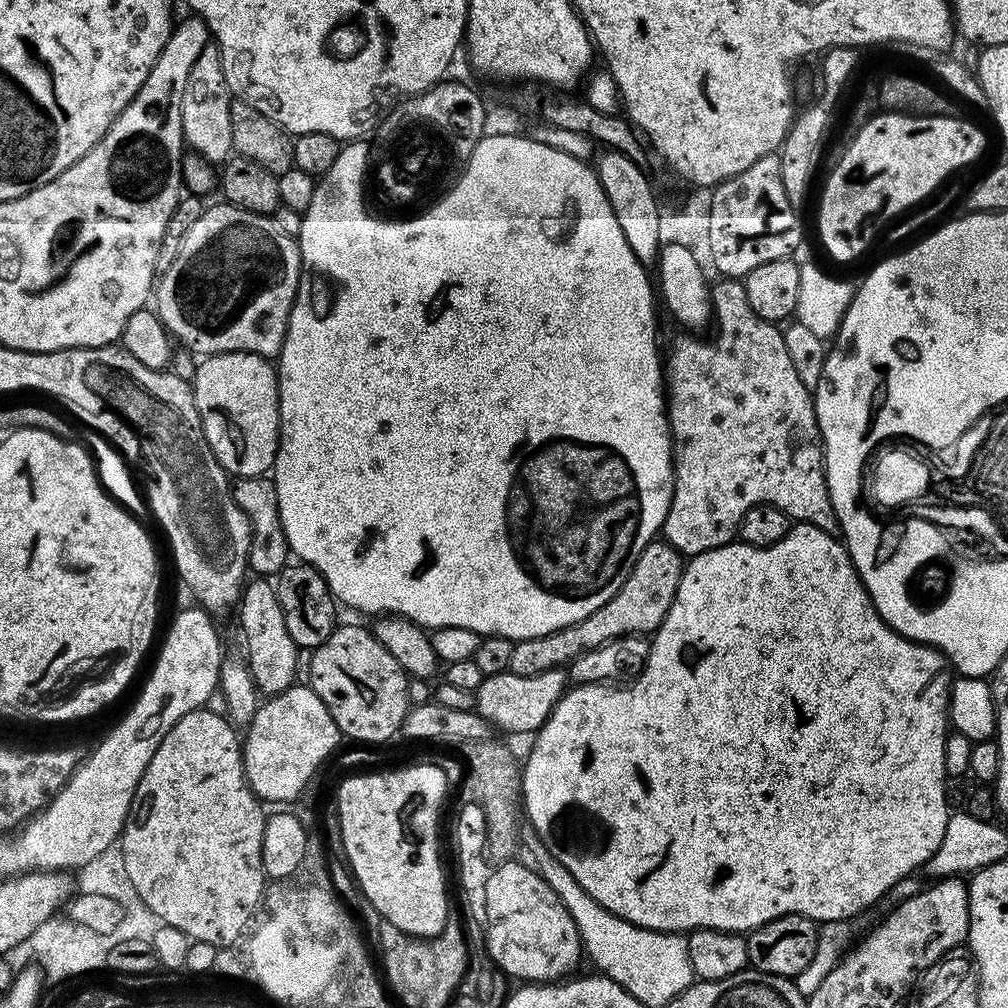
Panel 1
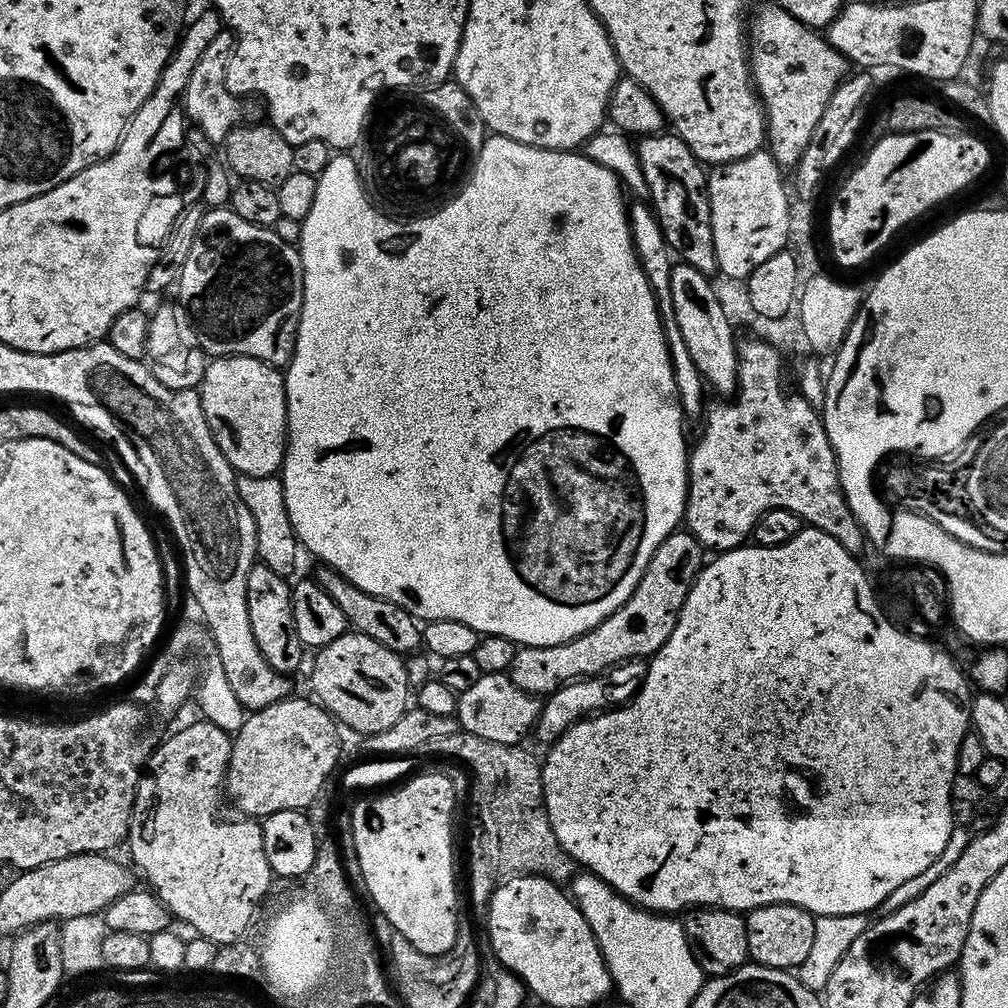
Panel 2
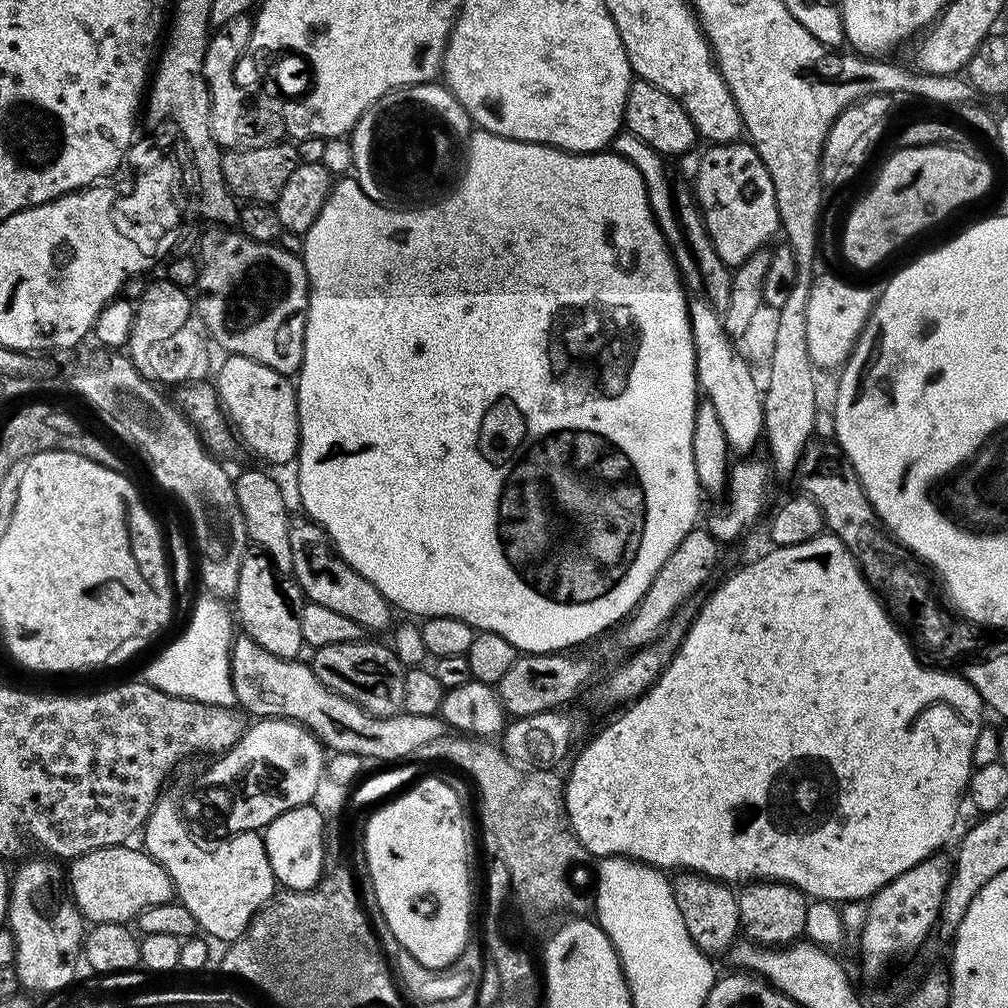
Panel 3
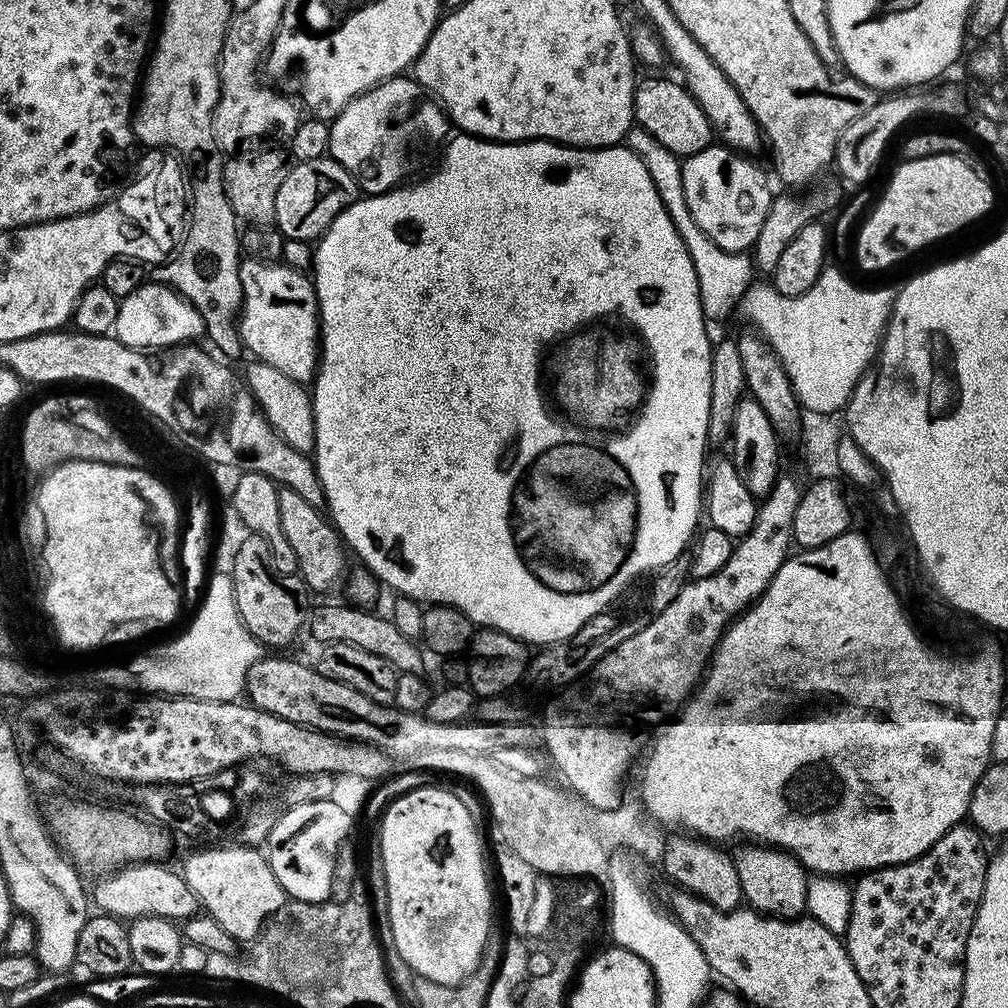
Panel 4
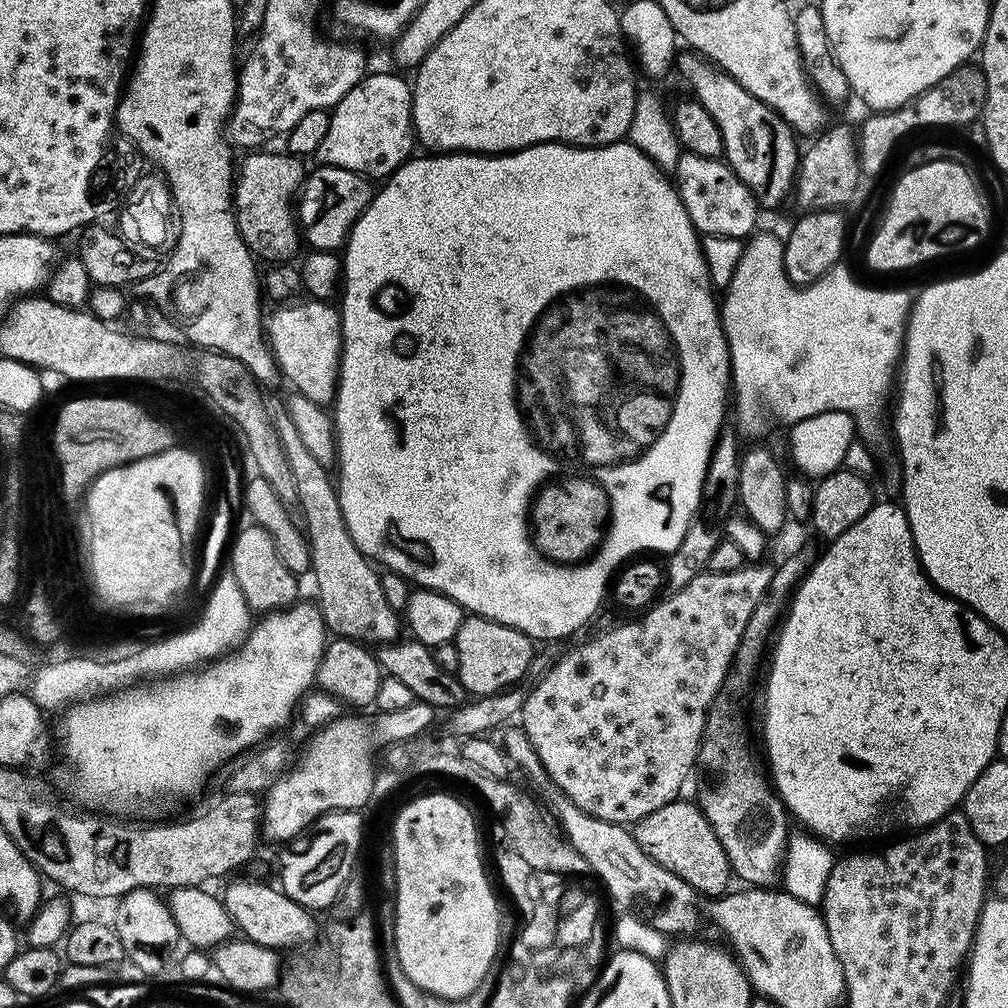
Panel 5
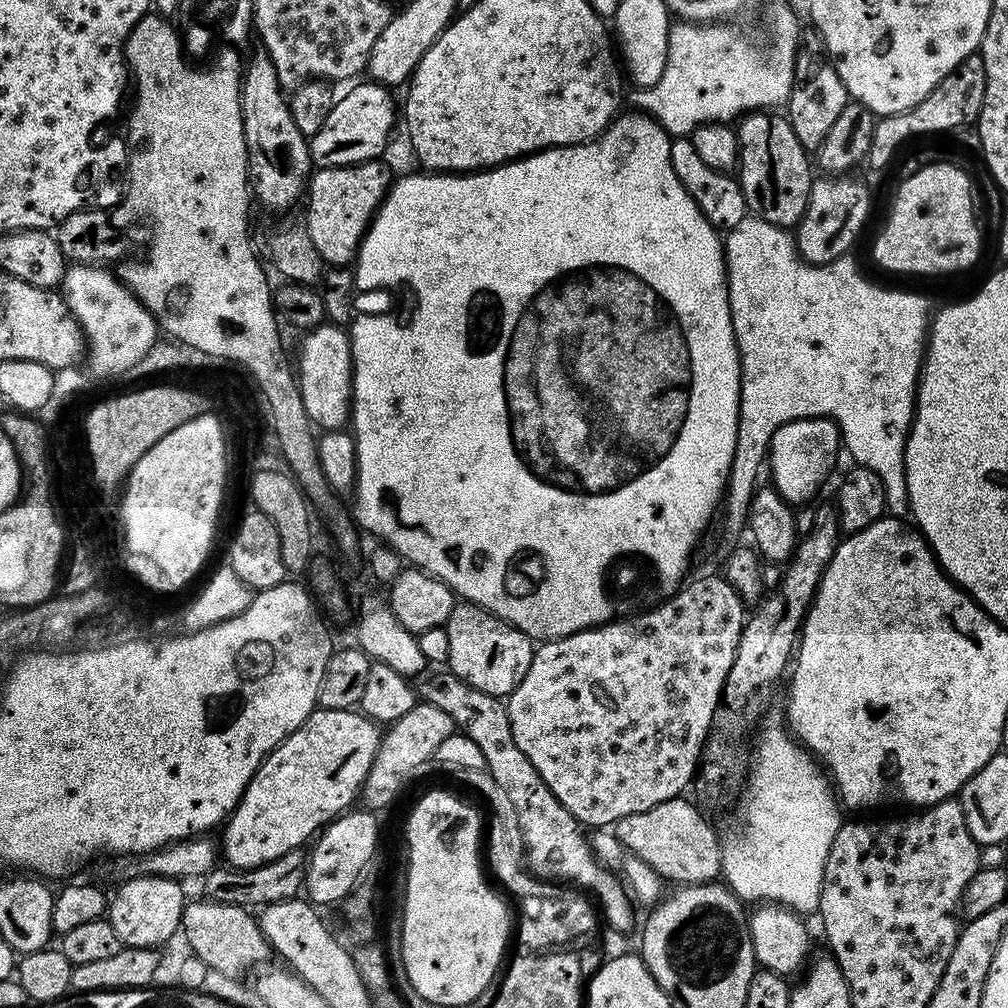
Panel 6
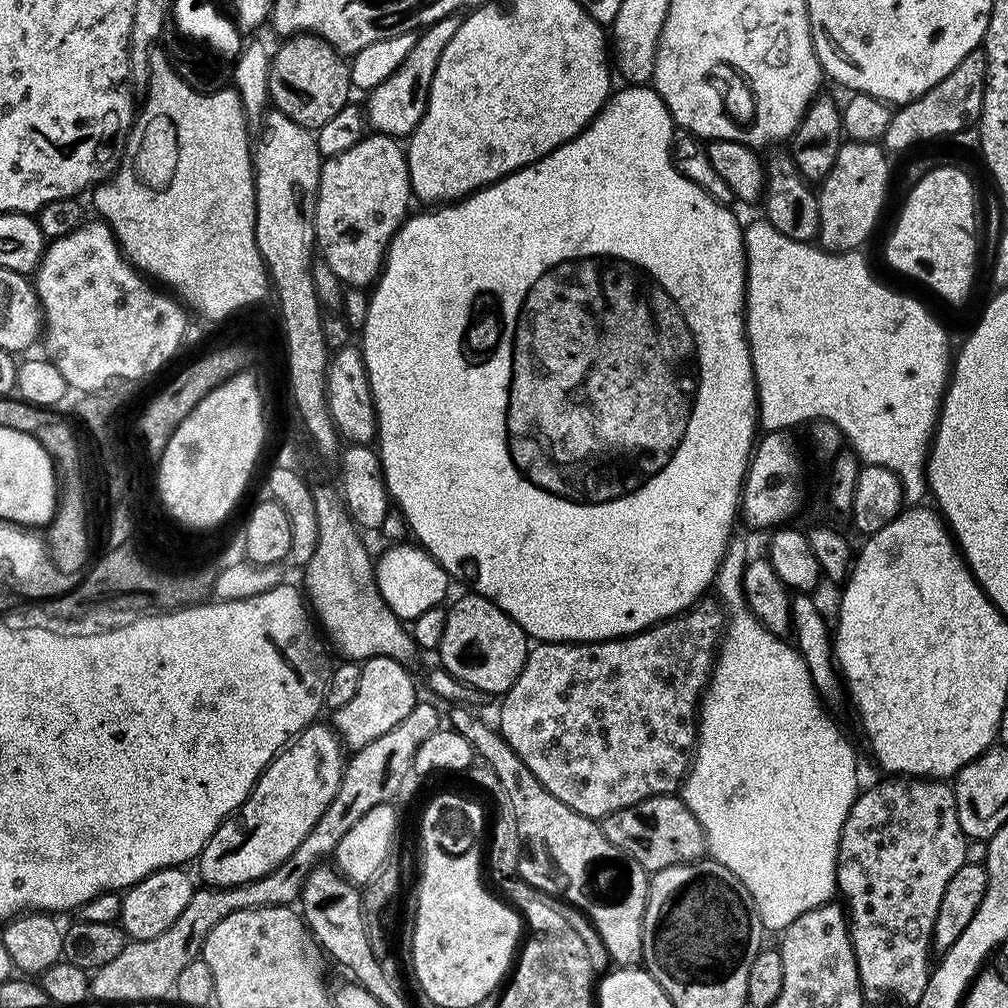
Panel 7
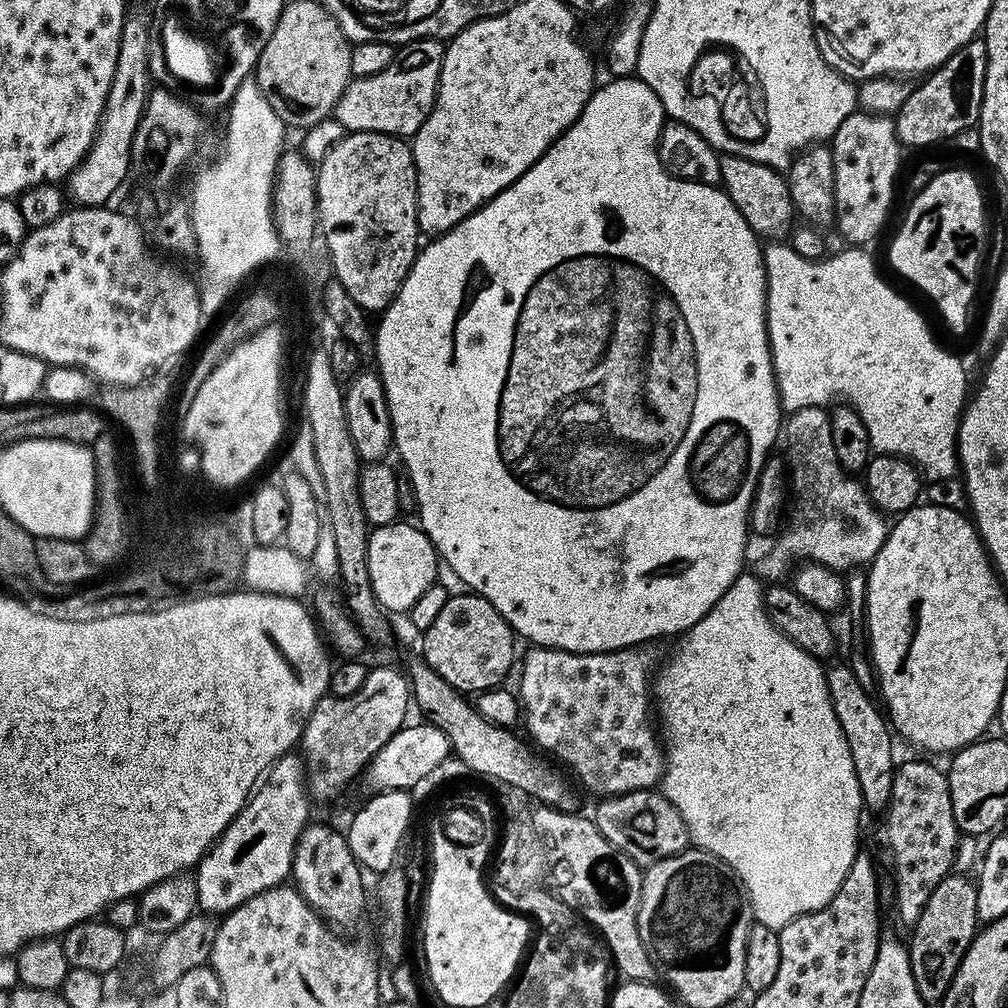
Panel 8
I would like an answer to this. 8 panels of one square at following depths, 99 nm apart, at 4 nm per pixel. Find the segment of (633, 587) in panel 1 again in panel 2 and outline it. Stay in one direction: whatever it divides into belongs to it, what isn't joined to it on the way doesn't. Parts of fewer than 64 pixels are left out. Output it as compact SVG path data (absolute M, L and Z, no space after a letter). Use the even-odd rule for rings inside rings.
M687 530L672 532L658 546L658 550L654 550L650 562L646 562L646 570L638 586L634 586L634 594L630 594L630 598L626 598L626 602L622 602L614 614L573 640L554 646L517 647L514 662L510 662L506 675L514 682L514 686L518 686L518 690L526 690L537 698L547 698L557 692L562 684L600 676L615 664L623 666L655 656L666 638L674 634L686 594L690 594L690 586L705 563L705 548Z

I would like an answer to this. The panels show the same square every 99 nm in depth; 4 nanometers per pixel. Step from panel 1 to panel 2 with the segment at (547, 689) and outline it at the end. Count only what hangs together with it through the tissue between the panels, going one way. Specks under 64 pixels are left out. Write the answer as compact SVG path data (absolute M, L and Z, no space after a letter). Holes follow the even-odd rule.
M485 672L470 686L470 690L459 693L456 697L455 718L459 721L459 727L465 732L474 734L478 738L486 738L486 742L502 742L503 744L520 744L523 736L533 731L536 720L540 717L542 704L535 696L531 696L526 690L518 690L514 682L503 672Z

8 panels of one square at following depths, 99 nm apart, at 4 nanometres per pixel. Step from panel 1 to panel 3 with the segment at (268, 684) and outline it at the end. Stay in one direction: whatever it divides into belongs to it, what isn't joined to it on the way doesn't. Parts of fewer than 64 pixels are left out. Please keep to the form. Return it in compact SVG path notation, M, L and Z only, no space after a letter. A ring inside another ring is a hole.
M249 550L242 558L242 570L238 570L238 586L234 597L234 612L238 617L238 624L242 627L243 635L254 638L262 650L270 650L278 658L295 660L301 655L300 651L305 651L306 645L302 638L302 610L305 606L304 591L296 584L291 575L279 572L272 565L272 560L266 553L259 550Z

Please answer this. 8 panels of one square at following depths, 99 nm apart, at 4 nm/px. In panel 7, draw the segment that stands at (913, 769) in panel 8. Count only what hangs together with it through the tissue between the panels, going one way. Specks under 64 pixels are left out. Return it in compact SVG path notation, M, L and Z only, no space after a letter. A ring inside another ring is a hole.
M884 778L881 784L868 788L857 795L852 803L850 814L842 826L842 834L838 842L836 855L836 887L839 895L848 899L846 903L849 937L852 940L854 958L857 959L858 978L861 990L869 1001L879 996L897 996L902 1003L914 1006L918 998L922 998L922 990L926 990L928 975L934 967L934 949L932 947L932 931L934 922L938 918L938 906L942 906L942 894L946 894L946 886L950 878L954 878L957 870L968 863L968 837L965 836L962 826L958 822L958 806L956 805L956 789L951 783L940 778Z

